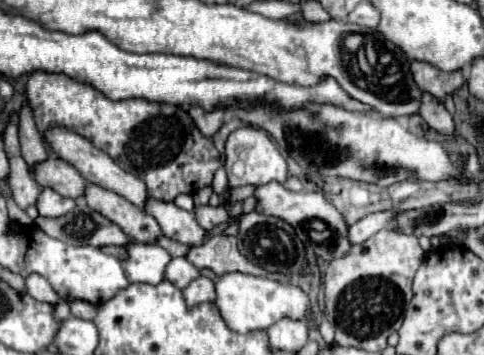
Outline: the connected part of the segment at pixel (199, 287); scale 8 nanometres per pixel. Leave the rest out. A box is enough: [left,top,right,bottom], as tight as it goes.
[183,276,215,304]

